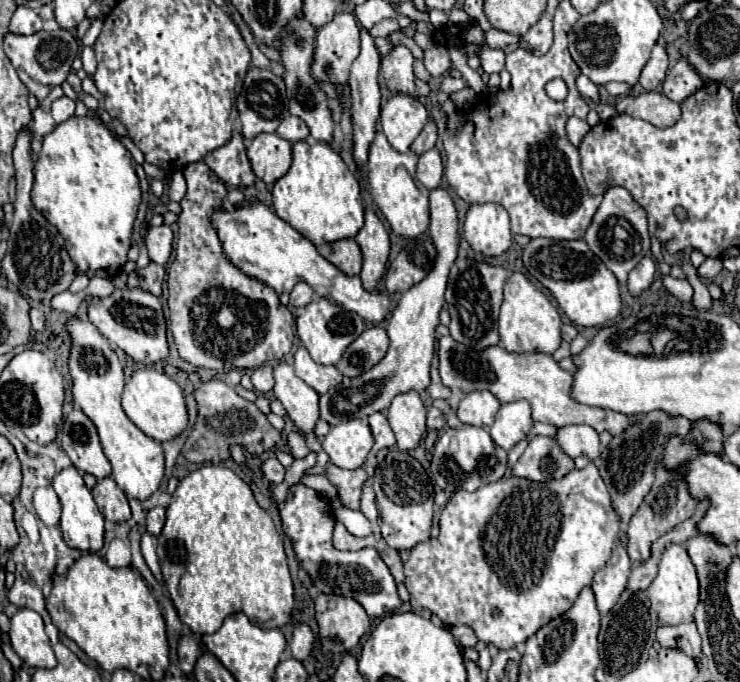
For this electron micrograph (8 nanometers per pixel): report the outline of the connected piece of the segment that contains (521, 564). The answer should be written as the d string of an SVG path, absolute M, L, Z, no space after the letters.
M589 462L583 470L575 468L559 480L533 482L527 478L509 476L509 478L485 484L475 492L465 492L465 490L455 492L441 512L439 530L441 532L435 540L413 546L409 560L405 562L405 586L411 594L413 612L427 608L445 624L451 624L451 626L469 624L481 642L495 644L497 648L507 650L507 648L515 648L515 646L523 644L529 636L533 636L533 632L537 632L537 628L545 626L553 616L559 616L561 612L565 612L565 608L569 608L569 604L573 604L573 600L577 598L577 592L581 592L581 588L585 588L585 584L591 584L593 574L597 572L597 568L601 568L601 564L605 564L605 560L609 560L609 552L613 550L613 544L617 544L617 540L619 540L619 516L613 508L613 502L611 502L607 488L605 488L605 482L599 476L599 470L595 468L593 462Z

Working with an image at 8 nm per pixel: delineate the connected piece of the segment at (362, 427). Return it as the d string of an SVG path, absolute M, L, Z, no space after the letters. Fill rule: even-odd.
M347 420L345 424L333 426L329 430L329 434L323 438L321 446L329 454L329 458L333 460L335 466L355 470L355 468L363 466L363 460L367 458L367 454L373 448L373 434L371 434L371 428L369 428L369 424L365 420Z

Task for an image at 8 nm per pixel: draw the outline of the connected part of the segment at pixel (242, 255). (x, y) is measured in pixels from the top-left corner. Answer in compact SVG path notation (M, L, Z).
M263 202L249 204L243 208L231 208L227 212L217 210L213 214L213 224L217 234L221 236L223 248L237 268L243 268L251 276L265 280L277 294L291 292L295 284L307 282L315 294L327 298L331 304L341 306L359 314L363 320L371 324L383 322L391 312L391 294L387 290L365 290L359 276L349 276L341 272L337 266L327 262L317 248L303 238L293 226L281 220L269 206Z

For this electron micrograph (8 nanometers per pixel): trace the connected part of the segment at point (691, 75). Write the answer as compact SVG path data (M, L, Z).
M681 56L679 62L667 72L667 78L663 82L663 94L669 96L673 102L683 102L695 92L695 84L703 84L703 80L689 64L687 56Z

